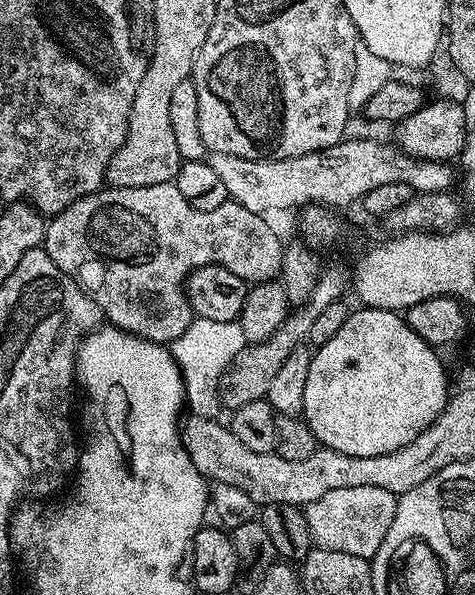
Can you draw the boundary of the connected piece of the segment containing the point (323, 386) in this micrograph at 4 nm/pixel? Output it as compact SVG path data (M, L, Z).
M363 307L358 310L352 310L348 314L345 325L341 325L341 329L337 329L337 333L333 337L329 337L329 341L325 341L325 345L314 348L309 365L309 377L305 380L305 401L301 418L304 423L309 425L316 440L326 450L345 453L349 457L377 457L381 453L393 453L397 449L409 445L409 441L413 441L413 437L420 435L443 412L449 398L447 371L443 368L442 361L439 360L440 352L425 341L421 341L421 337L417 337L417 333L413 333L413 329L409 329L406 318L400 312L382 311L376 307Z

